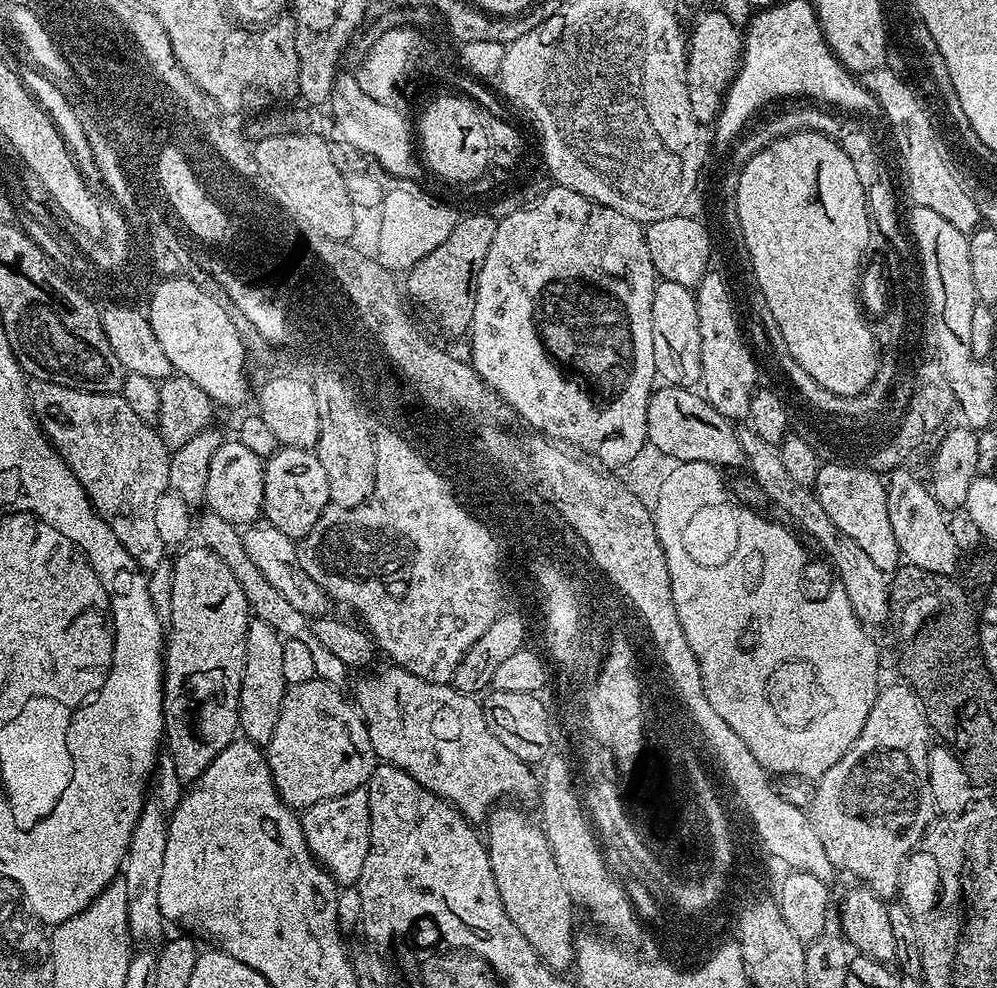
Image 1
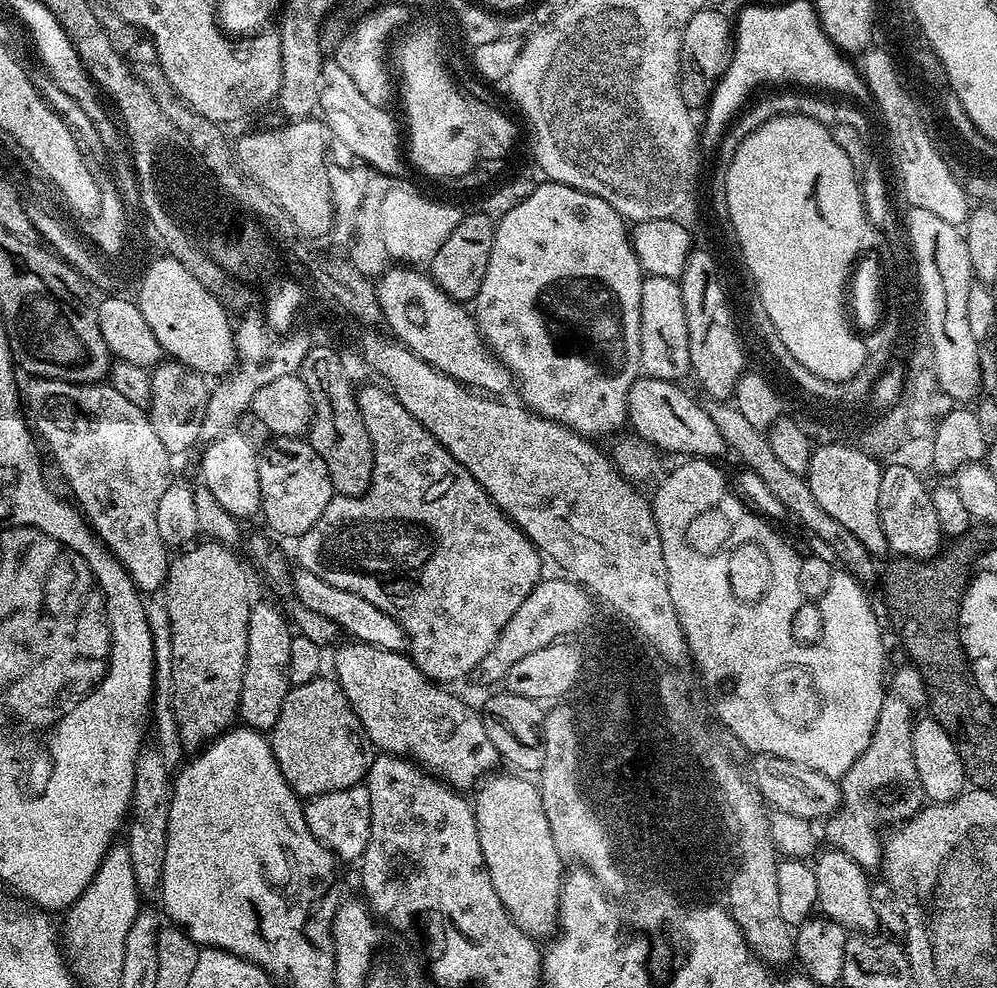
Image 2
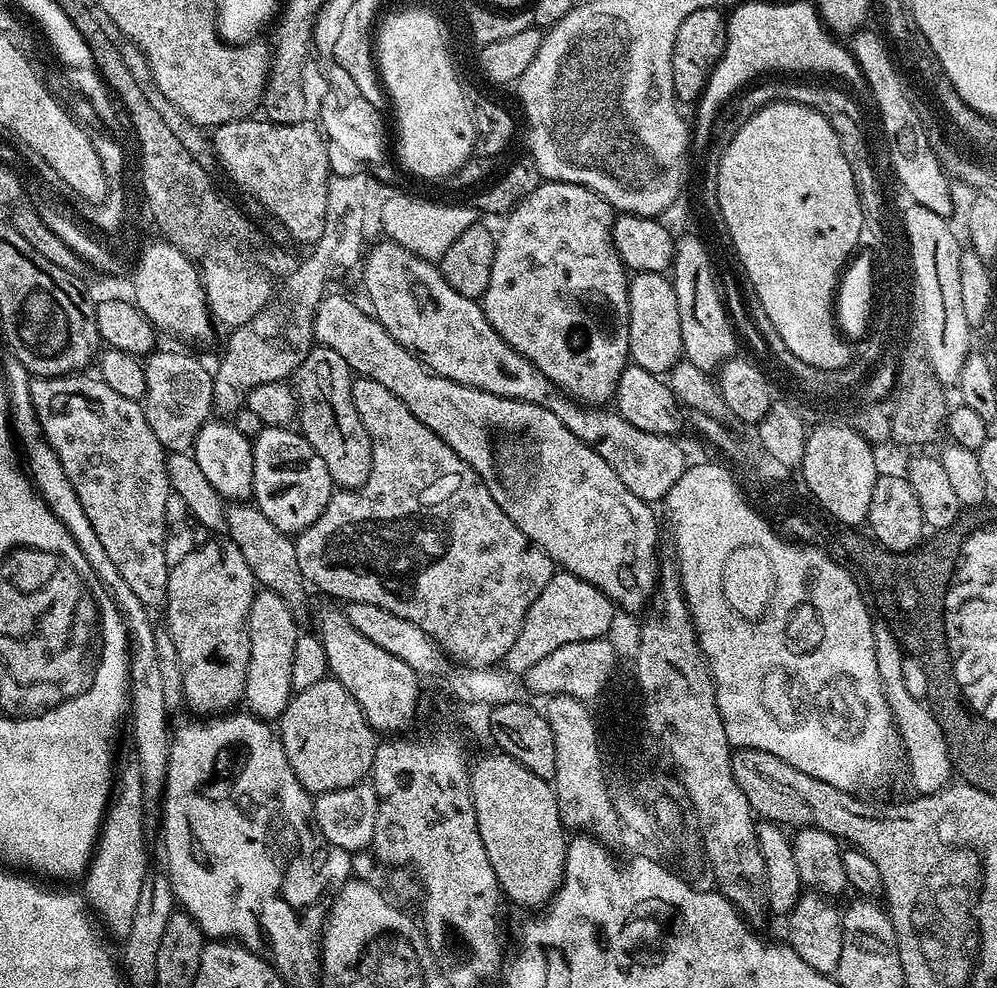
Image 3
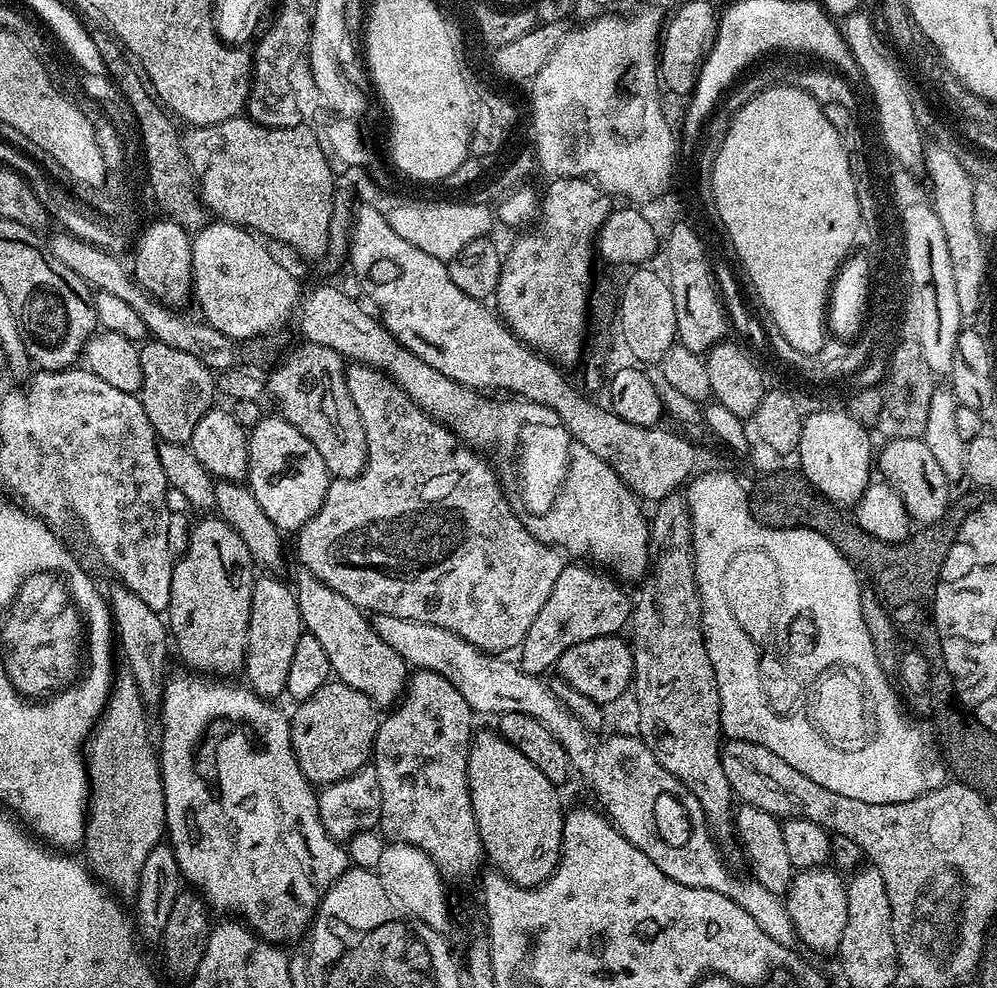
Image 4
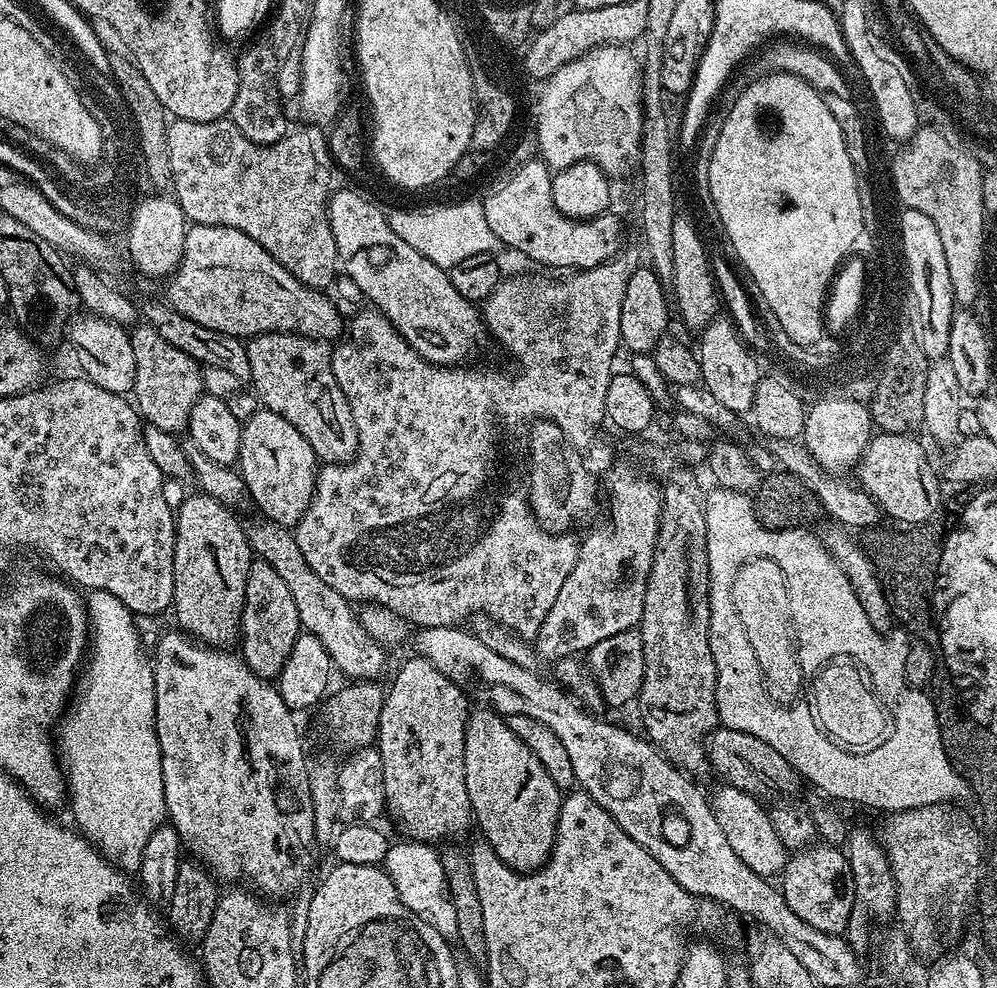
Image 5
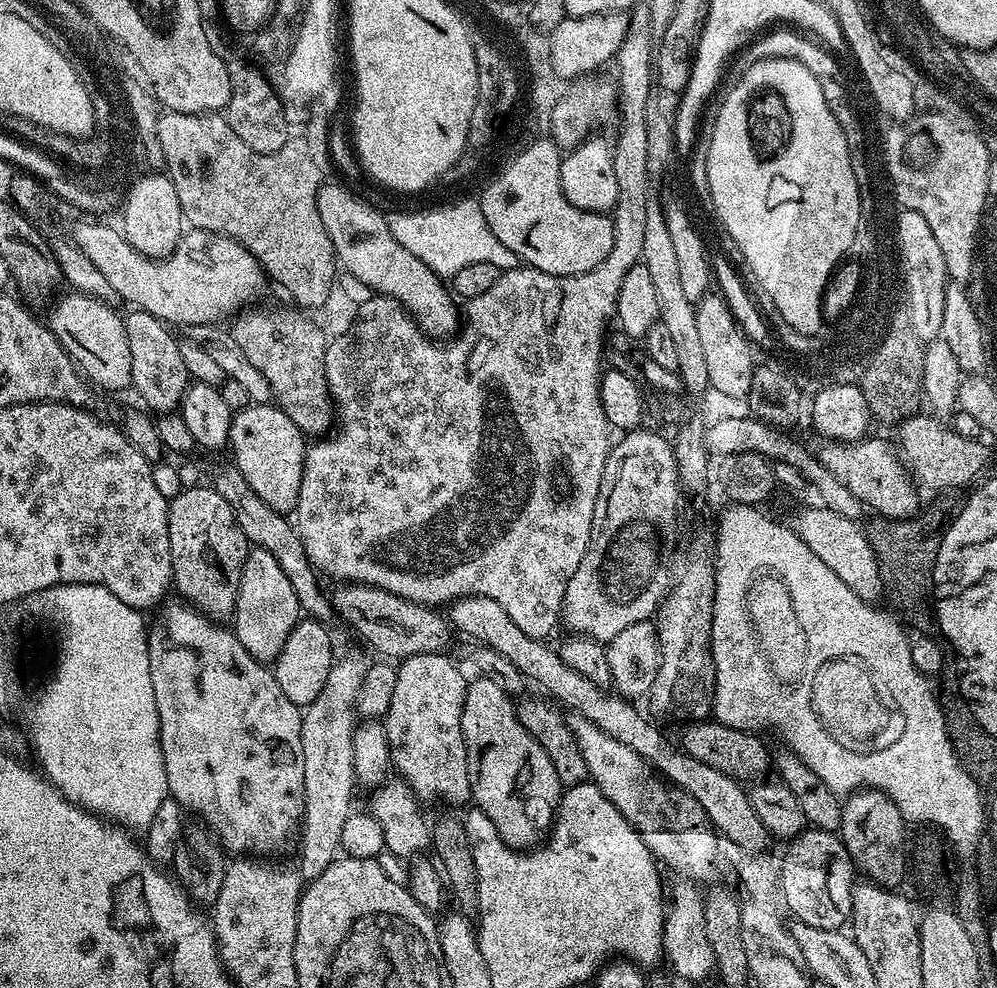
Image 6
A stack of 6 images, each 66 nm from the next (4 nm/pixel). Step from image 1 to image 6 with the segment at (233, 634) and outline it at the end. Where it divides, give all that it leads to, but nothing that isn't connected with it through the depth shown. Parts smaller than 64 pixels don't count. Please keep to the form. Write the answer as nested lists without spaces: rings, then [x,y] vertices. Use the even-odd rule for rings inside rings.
[[[210,486],[184,488],[177,491],[168,501],[168,525],[175,591],[180,591],[179,595],[187,603],[209,616],[211,620],[227,621],[235,610],[240,575],[250,549],[246,534],[242,534],[242,526],[238,526],[238,518],[234,518],[230,502],[226,502],[226,498],[222,498],[222,494],[218,494]]]

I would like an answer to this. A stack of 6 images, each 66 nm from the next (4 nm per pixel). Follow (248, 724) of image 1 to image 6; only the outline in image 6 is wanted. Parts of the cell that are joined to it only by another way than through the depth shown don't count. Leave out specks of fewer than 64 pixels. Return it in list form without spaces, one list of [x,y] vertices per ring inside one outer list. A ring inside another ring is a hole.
[[[251,547],[240,575],[232,629],[242,646],[260,663],[273,663],[302,613],[290,580],[268,550]]]

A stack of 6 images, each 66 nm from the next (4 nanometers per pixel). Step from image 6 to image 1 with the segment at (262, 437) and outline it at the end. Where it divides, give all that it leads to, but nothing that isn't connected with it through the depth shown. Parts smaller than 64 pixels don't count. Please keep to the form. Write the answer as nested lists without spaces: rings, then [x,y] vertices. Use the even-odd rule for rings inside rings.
[[[279,447],[274,455],[264,460],[264,510],[271,527],[282,530],[289,541],[303,540],[318,522],[318,518],[330,501],[330,482],[326,482],[326,470],[315,451]]]

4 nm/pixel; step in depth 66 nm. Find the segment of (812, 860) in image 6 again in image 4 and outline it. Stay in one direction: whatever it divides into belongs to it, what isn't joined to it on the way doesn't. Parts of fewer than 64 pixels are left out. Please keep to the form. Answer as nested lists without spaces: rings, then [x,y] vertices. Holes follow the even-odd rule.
[[[835,867],[801,868],[792,877],[786,893],[786,903],[796,931],[797,941],[816,952],[835,953],[842,942],[848,917],[848,885]]]

